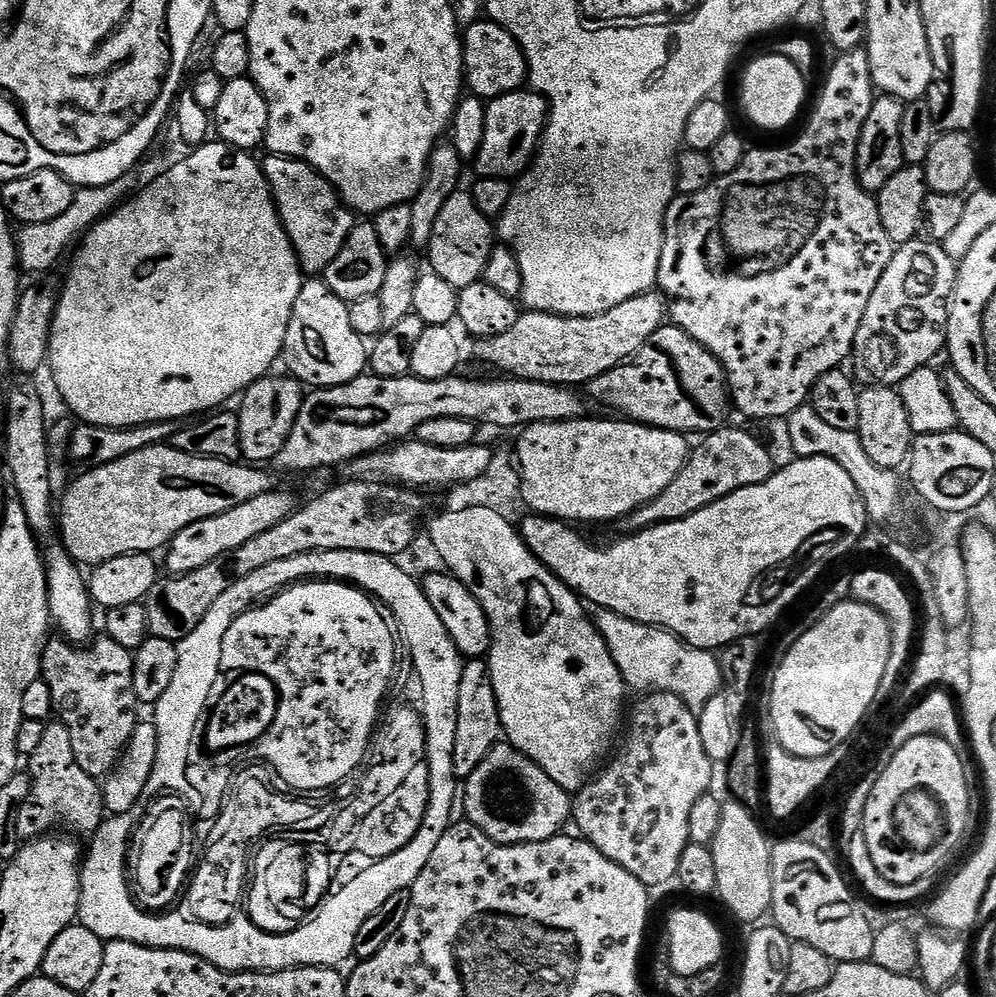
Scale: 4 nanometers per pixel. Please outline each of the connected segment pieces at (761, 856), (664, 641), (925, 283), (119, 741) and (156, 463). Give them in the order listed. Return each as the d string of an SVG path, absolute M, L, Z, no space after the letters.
M728 802L722 810L722 826L710 846L718 870L716 892L720 900L740 920L763 921L772 907L772 844L764 837L753 809Z
M607 610L595 613L596 629L602 634L625 685L639 694L669 692L693 710L703 708L715 692L721 691L719 659L709 649L694 648L665 628L655 628L642 622L634 622L622 614Z
M917 238L899 245L893 251L890 258L890 266L886 266L886 274L882 274L882 278L878 278L878 286L874 286L874 294L870 297L869 304L866 305L866 314L862 314L862 326L858 326L858 334L852 343L851 363L856 363L855 375L859 377L865 385L868 386L898 386L906 378L910 378L910 374L914 374L914 370L929 367L933 363L939 352L943 353L946 348L948 339L948 309L952 298L952 292L956 288L956 274L958 271L957 261L952 260L944 249L943 243L933 242L928 238Z
M63 638L49 639L46 650L44 651L44 663L42 665L42 679L50 686L50 692L54 694L54 706L56 707L55 715L58 717L59 723L64 724L70 730L70 740L74 742L74 756L78 758L78 766L82 766L82 770L86 770L86 774L97 778L106 778L116 769L116 764L120 761L120 755L124 753L124 748L130 742L130 738L134 734L138 717L136 717L136 708L138 709L138 701L134 694L134 666L132 665L133 653L126 651L122 646L118 646L118 642L107 638L101 638L95 641L96 649L93 652L87 652L89 649L84 646L77 646L68 643Z
M167 443L138 450L138 454L126 454L126 458L118 458L118 462L110 462L106 466L89 467L81 471L84 473L65 490L64 505L61 508L59 505L58 524L62 532L64 528L62 543L72 559L84 566L95 566L110 562L110 558L139 552L156 554L159 548L160 551L167 549L172 539L186 530L186 526L202 522L202 518L226 514L226 510L234 510L234 506L242 506L242 502L250 502L250 498L258 498L258 494L273 491L277 487L276 480L264 471L268 470L248 462L186 454Z

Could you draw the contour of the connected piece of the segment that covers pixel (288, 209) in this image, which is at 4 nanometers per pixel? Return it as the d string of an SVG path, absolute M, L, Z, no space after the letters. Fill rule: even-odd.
M265 155L262 160L264 177L272 191L282 226L298 254L300 268L309 277L319 277L338 258L338 250L346 246L346 238L356 229L357 213L345 204L335 186L318 170L293 156Z

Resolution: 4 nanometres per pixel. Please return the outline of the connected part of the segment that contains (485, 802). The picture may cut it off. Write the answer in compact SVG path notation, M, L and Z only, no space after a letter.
M507 742L495 744L490 754L482 758L478 770L474 770L474 774L470 774L462 784L462 808L464 804L467 823L478 826L478 830L482 830L482 834L489 836L495 844L546 842L561 835L565 831L564 823L569 823L572 814L572 801L570 793L562 790L562 786L558 786L542 766Z

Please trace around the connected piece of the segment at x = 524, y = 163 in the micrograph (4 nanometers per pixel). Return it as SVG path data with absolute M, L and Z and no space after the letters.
M521 90L489 100L486 104L486 138L478 150L474 167L477 177L489 176L511 181L532 162L540 147L540 136L548 118L548 101L539 92Z

